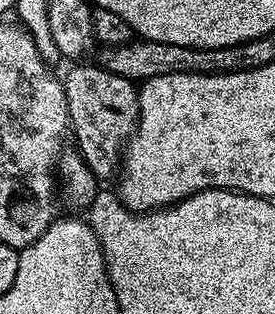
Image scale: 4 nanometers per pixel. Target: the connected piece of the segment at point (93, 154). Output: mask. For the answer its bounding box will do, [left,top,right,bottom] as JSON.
[62,63,140,179]

